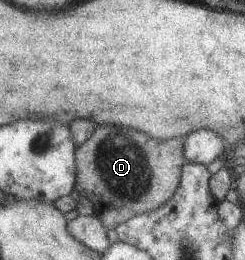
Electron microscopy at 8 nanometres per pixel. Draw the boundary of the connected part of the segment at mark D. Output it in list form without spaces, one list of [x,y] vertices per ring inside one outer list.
[[[101,125],[97,131],[76,147],[76,179],[74,195],[91,200],[106,230],[115,230],[123,221],[135,215],[159,209],[169,201],[179,186],[182,168],[186,163],[186,137],[160,141],[125,127]]]

